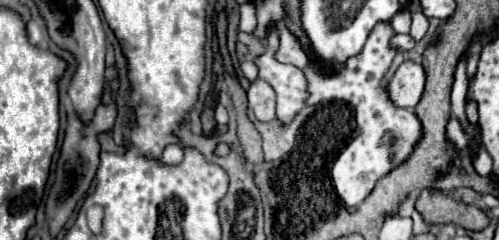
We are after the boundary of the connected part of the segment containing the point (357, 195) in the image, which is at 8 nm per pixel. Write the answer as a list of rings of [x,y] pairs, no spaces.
[[[283,22],[283,36],[281,36],[277,60],[295,64],[297,68],[303,68],[303,72],[307,72],[307,80],[311,80],[311,100],[307,100],[307,104],[319,104],[321,100],[343,98],[354,106],[355,122],[359,133],[337,156],[337,160],[331,168],[333,186],[347,208],[359,206],[369,196],[369,192],[371,192],[371,188],[374,188],[377,180],[401,165],[410,156],[411,148],[419,140],[421,128],[419,128],[419,120],[417,120],[415,112],[407,110],[407,108],[395,108],[391,104],[387,92],[381,88],[381,76],[389,70],[389,64],[391,64],[393,56],[397,54],[389,46],[391,36],[393,36],[393,30],[389,24],[377,24],[375,30],[371,32],[363,52],[359,56],[347,60],[345,68],[339,74],[327,76],[309,64],[309,58],[301,50],[299,40],[287,30],[287,26]]]

